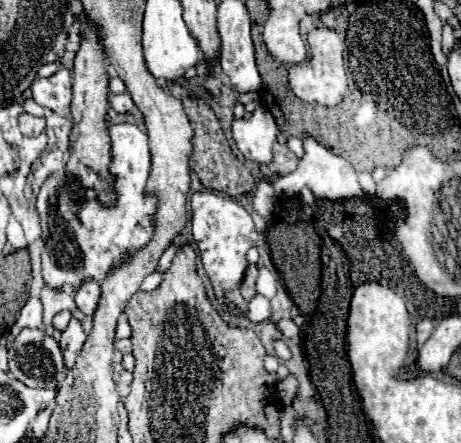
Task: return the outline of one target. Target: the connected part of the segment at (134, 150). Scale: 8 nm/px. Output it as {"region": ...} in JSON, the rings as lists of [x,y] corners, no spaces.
{"region":[[[111,124],[109,134],[113,142],[111,174],[115,176],[117,190],[117,204],[113,208],[105,208],[93,190],[87,190],[87,202],[73,204],[71,198],[77,194],[77,184],[67,176],[51,176],[37,196],[45,242],[41,252],[41,268],[43,280],[51,288],[69,286],[71,290],[77,290],[89,278],[103,280],[111,268],[119,266],[135,250],[143,248],[153,236],[158,202],[156,196],[144,195],[151,168],[147,134],[135,124]]]}

